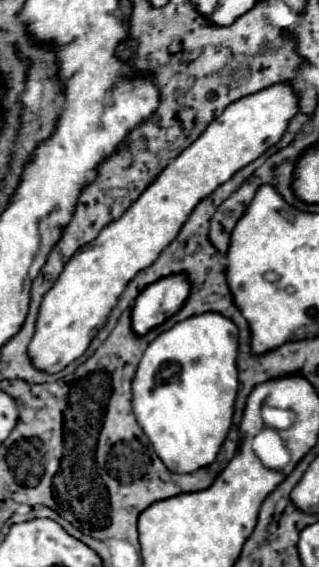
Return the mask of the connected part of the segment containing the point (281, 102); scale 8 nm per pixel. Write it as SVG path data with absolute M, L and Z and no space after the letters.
M290 83L268 87L264 91L246 95L244 99L238 99L236 103L228 105L224 113L218 119L214 119L192 145L188 145L176 159L172 159L172 163L168 163L160 171L160 175L142 191L142 195L124 211L120 219L108 223L108 227L100 231L100 235L92 241L98 245L82 247L66 263L64 271L60 273L52 289L46 291L46 295L42 297L42 305L36 319L36 333L28 345L28 357L32 365L44 373L58 373L66 365L82 357L90 341L98 333L98 329L104 327L124 287L136 277L138 271L150 267L158 259L160 251L164 251L164 247L168 247L168 243L176 239L180 227L184 225L184 219L188 219L188 215L192 213L192 207L196 207L196 203L204 199L204 195L210 195L220 183L226 183L238 169L246 167L248 163L258 159L268 147L278 143L288 127L288 121L296 113L298 113L298 97L292 93Z

